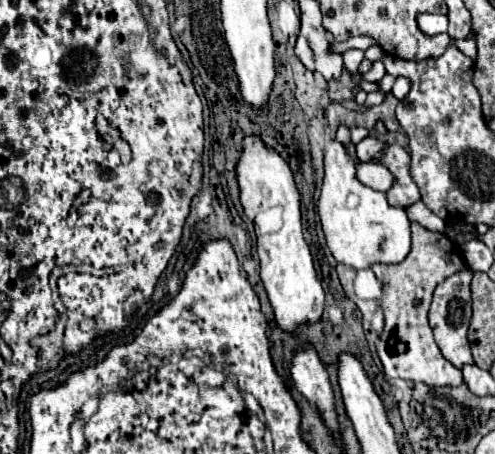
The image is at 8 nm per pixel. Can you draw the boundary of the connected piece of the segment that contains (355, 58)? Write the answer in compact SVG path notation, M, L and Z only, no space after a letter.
M352 49L352 51L346 51L342 57L344 57L344 69L346 69L352 77L356 77L356 73L358 73L358 65L360 65L362 59L364 59L364 51Z

